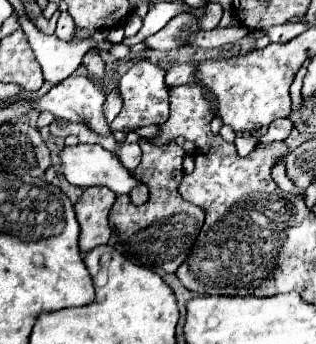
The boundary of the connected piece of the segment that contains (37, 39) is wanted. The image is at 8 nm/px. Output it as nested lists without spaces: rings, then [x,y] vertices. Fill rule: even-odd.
[[[20,18],[22,30],[36,54],[36,60],[42,66],[44,72],[44,80],[58,84],[60,80],[68,78],[78,66],[82,56],[86,54],[86,50],[90,50],[92,46],[100,44],[102,50],[110,48],[110,42],[106,40],[106,32],[98,32],[98,36],[90,38],[90,40],[82,40],[82,42],[62,42],[56,36],[46,36],[42,34],[36,26],[32,26],[32,22]]]

